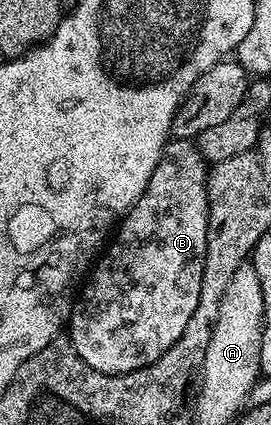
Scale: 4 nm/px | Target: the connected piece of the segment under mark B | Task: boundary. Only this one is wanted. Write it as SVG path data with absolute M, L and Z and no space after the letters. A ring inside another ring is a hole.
M194 139L168 140L163 159L153 170L153 178L149 178L147 191L119 221L113 239L96 259L74 301L69 321L71 345L93 370L106 376L127 376L147 369L185 334L185 326L189 326L189 318L193 318L201 298L201 276L205 270L208 171L209 164Z

